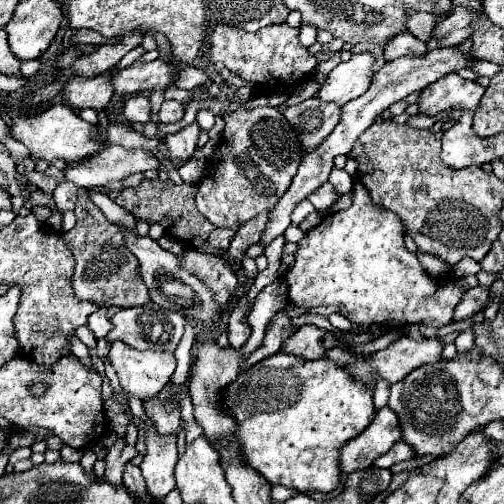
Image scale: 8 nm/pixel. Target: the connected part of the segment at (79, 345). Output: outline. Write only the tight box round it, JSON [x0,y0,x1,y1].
[69,335,95,368]

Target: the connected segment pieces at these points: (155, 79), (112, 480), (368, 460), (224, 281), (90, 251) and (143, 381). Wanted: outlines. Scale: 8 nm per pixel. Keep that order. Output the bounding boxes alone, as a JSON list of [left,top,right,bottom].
[[111,60,175,123],[105,440,137,486],[339,406,401,474],[181,248,237,304],[65,188,149,308],[109,342,175,400]]

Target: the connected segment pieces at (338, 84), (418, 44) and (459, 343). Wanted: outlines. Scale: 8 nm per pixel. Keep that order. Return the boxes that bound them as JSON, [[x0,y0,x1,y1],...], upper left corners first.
[[319,52,375,106],[385,32,425,60],[455,328,475,354]]

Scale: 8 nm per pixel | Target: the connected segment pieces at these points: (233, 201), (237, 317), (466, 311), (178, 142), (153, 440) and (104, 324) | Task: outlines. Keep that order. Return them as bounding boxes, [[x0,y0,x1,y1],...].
[[195,106,303,228],[229,298,251,348],[453,286,489,320],[165,124,199,164],[137,422,177,502],[87,308,111,338]]

